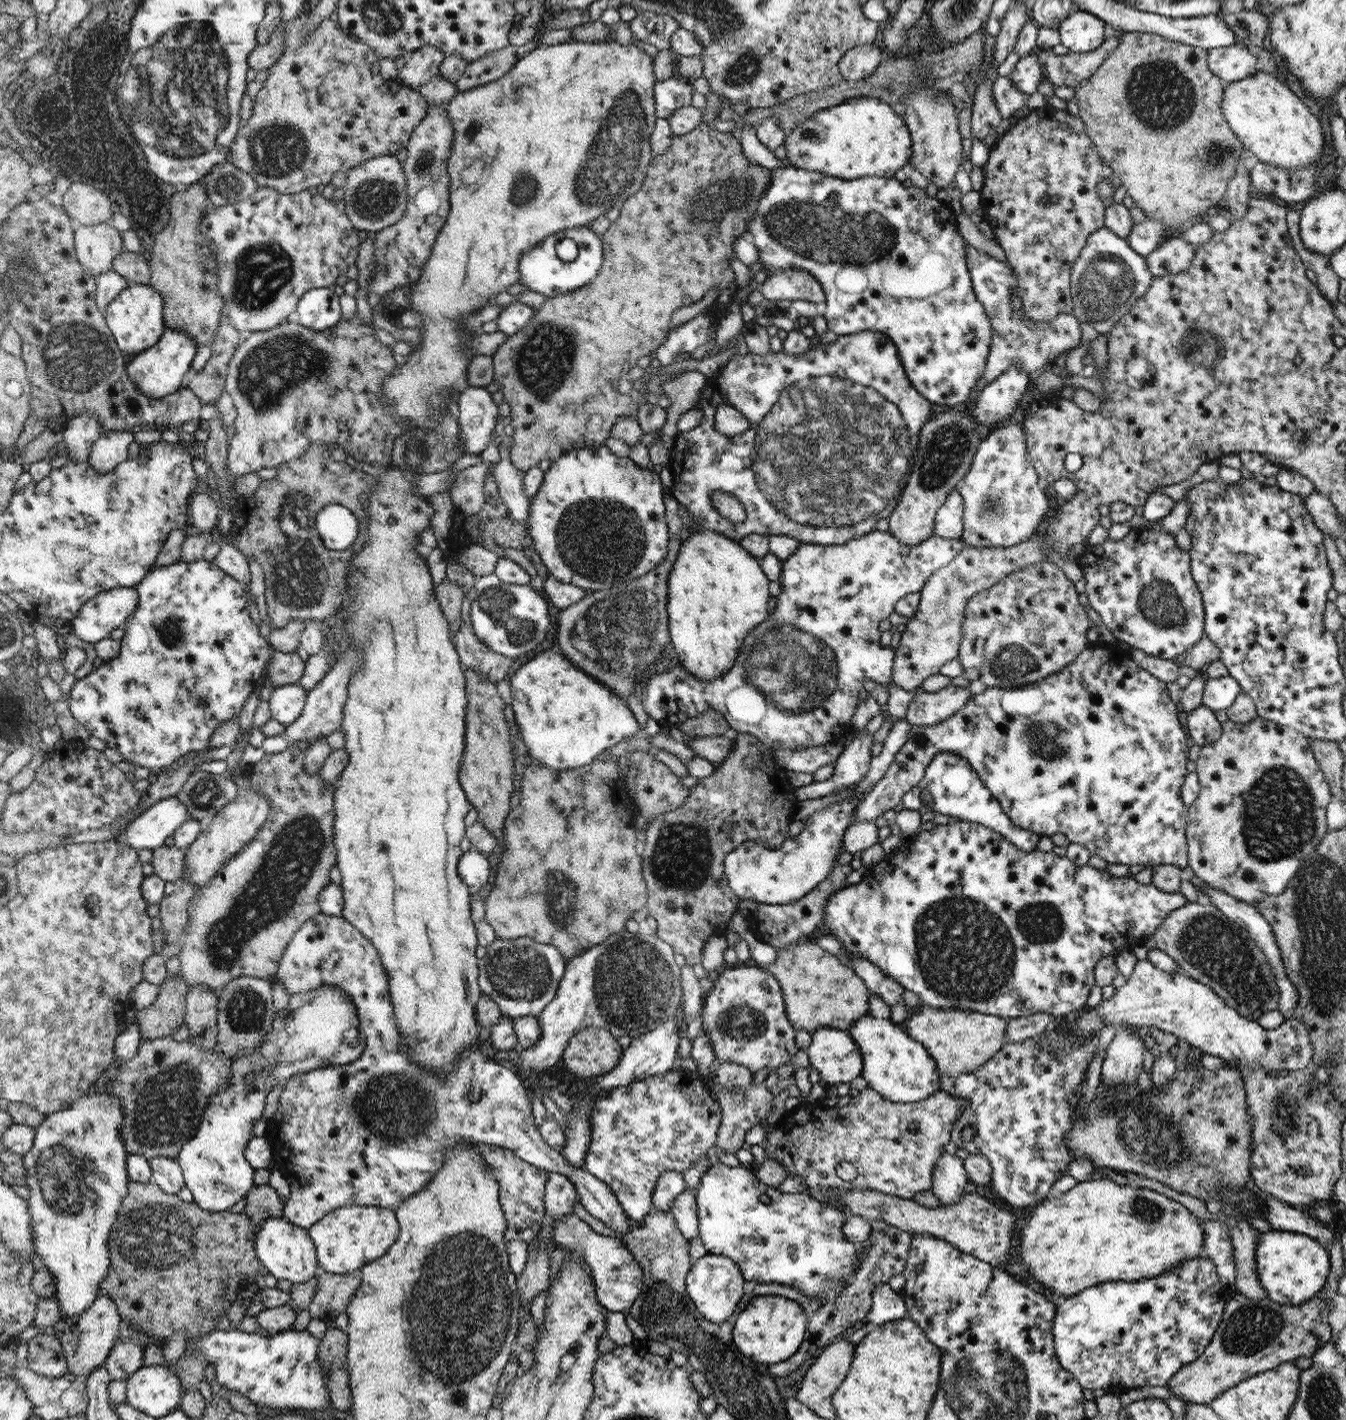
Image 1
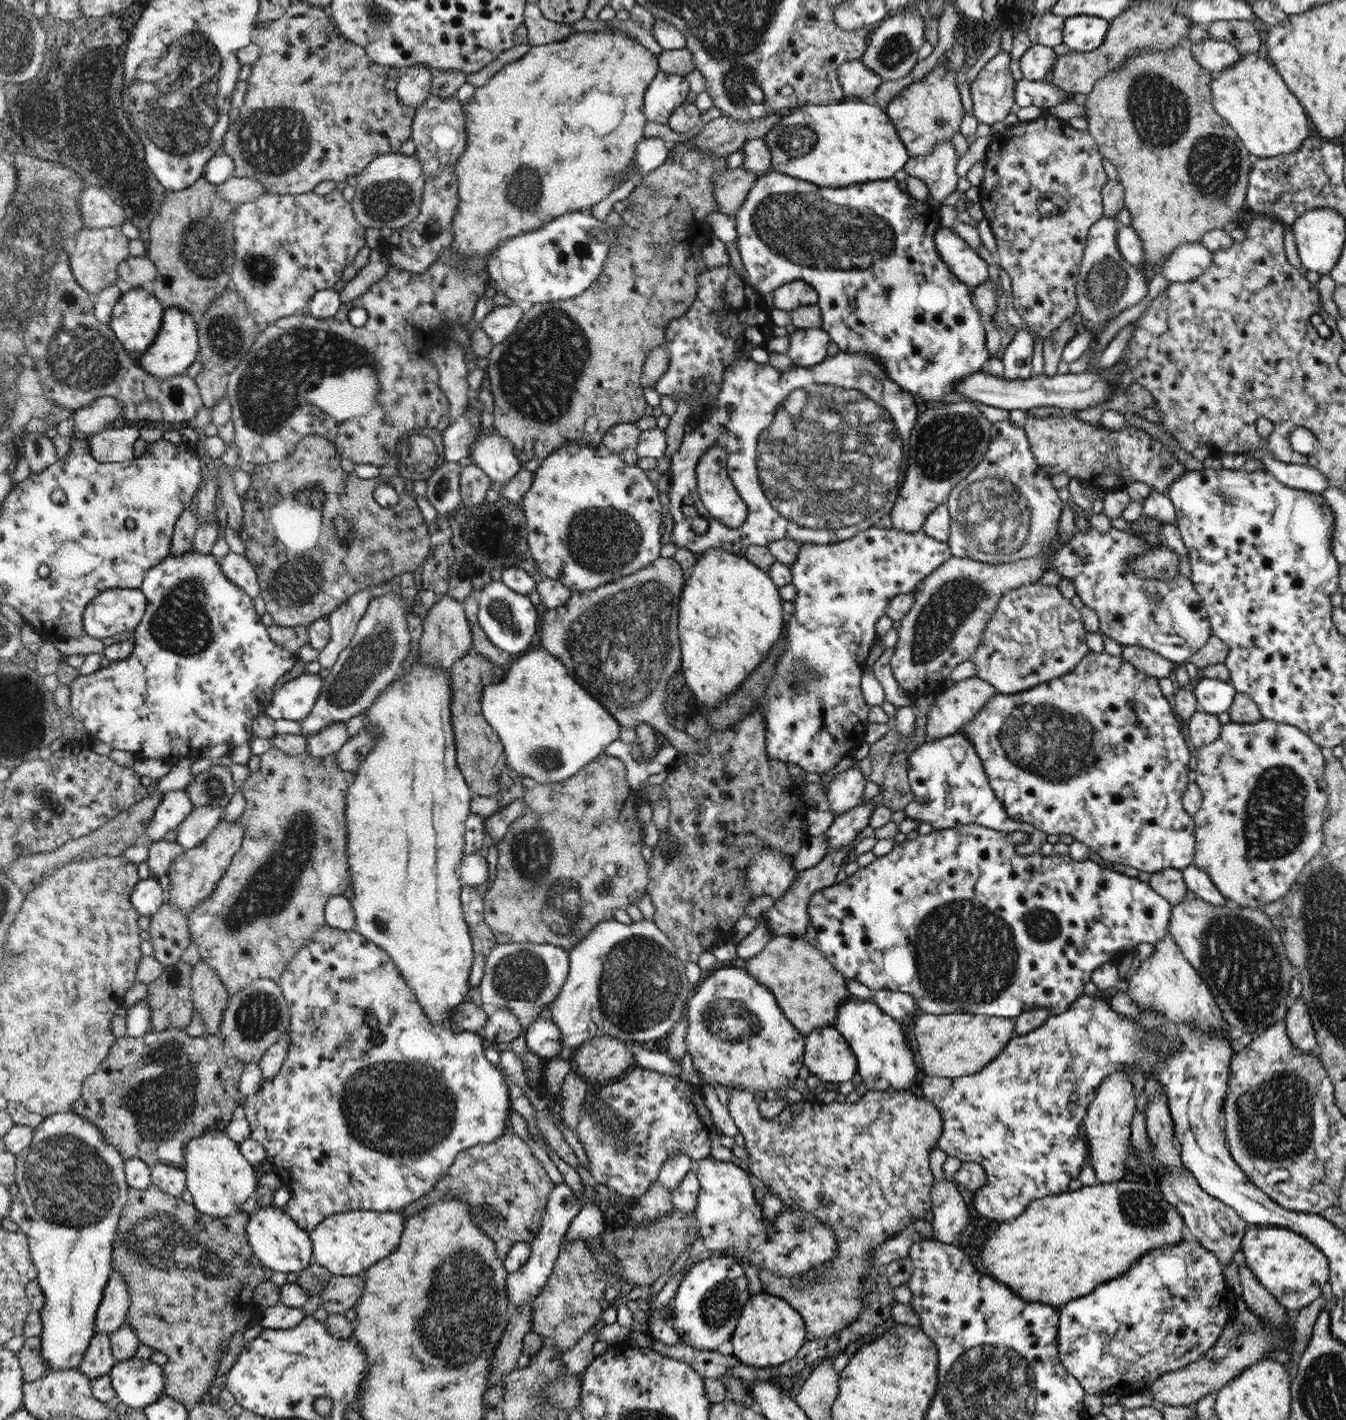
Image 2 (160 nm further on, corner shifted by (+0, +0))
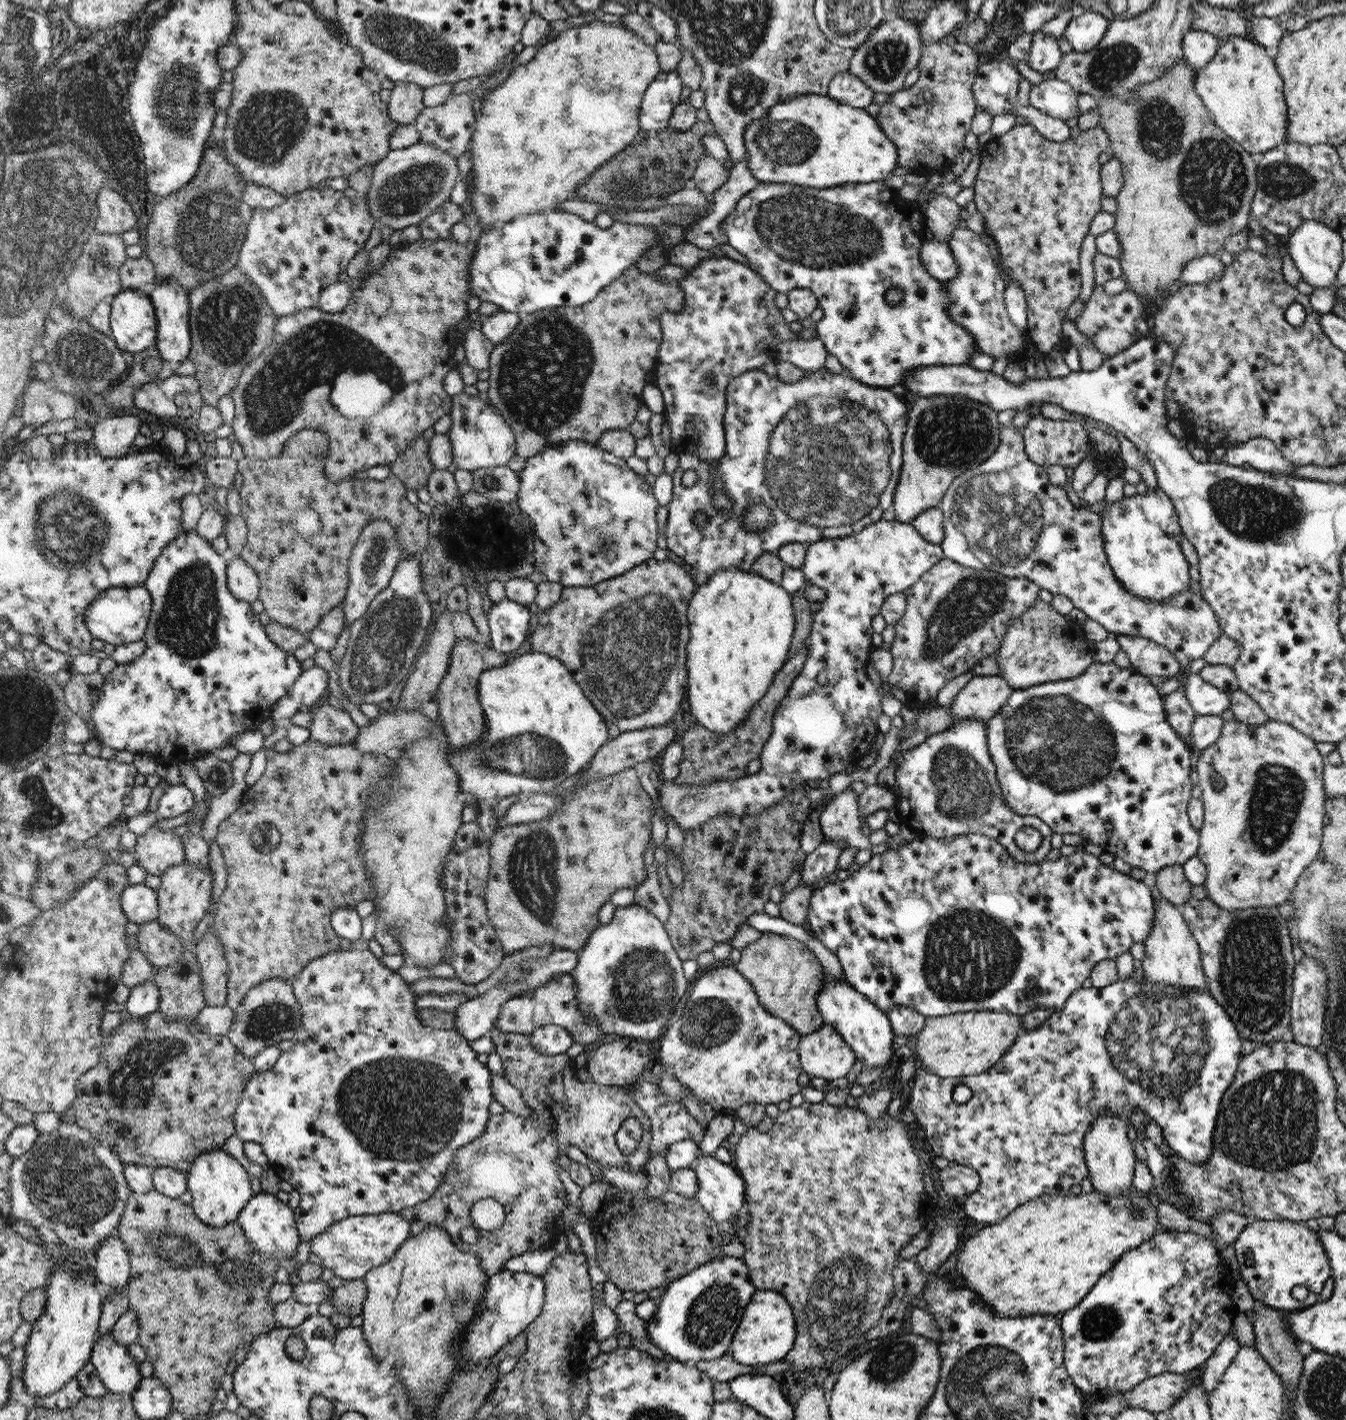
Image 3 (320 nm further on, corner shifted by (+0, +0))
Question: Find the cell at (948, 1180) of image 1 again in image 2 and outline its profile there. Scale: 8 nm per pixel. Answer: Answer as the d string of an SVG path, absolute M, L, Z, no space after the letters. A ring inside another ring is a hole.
M944 1179L931 1188L934 1240L957 1244L970 1219L970 1209L958 1191L958 1184Z

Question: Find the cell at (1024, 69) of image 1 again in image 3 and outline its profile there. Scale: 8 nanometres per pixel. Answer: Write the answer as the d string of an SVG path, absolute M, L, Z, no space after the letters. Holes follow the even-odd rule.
M1036 32L1033 34L1033 40L1028 52L1028 66L1040 74L1050 72L1059 66L1063 59L1063 54L1060 52L1058 40L1046 34Z

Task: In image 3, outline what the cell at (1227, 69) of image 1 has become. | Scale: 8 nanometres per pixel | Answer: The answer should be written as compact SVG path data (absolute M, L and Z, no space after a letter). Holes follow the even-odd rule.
M1190 30L1183 39L1183 58L1198 69L1204 68L1218 52L1220 40L1208 32Z

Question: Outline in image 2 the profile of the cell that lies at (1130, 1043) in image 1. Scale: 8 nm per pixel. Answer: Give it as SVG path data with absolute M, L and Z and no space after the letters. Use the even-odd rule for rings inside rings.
M1121 1068L1109 1074L1094 1094L1084 1118L1085 1136L1089 1140L1092 1164L1100 1183L1122 1180L1126 1174L1127 1154L1131 1138L1131 1123L1134 1117L1136 1097L1131 1081L1132 1077Z

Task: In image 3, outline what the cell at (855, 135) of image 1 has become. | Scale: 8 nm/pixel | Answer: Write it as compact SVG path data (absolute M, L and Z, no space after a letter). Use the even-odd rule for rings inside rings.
M804 95L780 101L767 115L747 126L743 141L748 152L749 172L758 182L832 188L846 183L883 181L899 165L899 149L880 128L877 117L864 108L842 104L828 96Z

